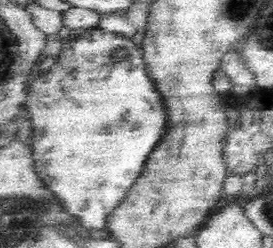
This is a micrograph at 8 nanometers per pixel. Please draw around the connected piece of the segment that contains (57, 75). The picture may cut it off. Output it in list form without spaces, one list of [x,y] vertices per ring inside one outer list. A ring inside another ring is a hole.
[[[98,27],[70,37],[49,71],[30,81],[24,108],[33,126],[34,169],[45,190],[53,192],[63,210],[84,232],[105,229],[111,211],[139,178],[166,125],[167,111],[145,72],[141,47]],[[119,50],[127,54],[123,60],[115,60]]]

